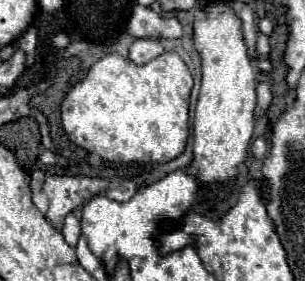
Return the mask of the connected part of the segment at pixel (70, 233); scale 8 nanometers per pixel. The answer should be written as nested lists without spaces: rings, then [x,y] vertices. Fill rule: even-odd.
[[[69,214],[67,218],[65,218],[65,224],[63,224],[63,236],[65,236],[65,242],[71,246],[71,248],[75,248],[75,244],[77,244],[77,240],[79,240],[79,236],[81,236],[81,226],[79,226],[79,220],[75,218],[75,214]]]

